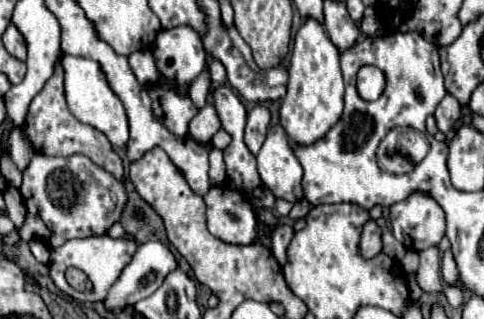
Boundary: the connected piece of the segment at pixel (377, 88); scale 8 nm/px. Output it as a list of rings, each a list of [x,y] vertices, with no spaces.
[[[363,65],[357,73],[357,91],[361,99],[365,101],[375,101],[383,93],[385,87],[385,75],[377,67]]]

